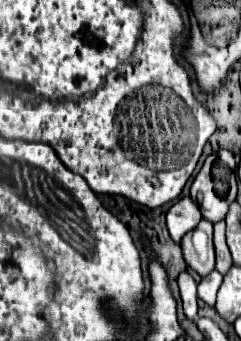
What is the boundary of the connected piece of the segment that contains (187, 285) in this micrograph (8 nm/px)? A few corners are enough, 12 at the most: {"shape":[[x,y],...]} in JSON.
{"shape":[[180,272],[178,286],[184,314],[196,320],[196,282]]}

